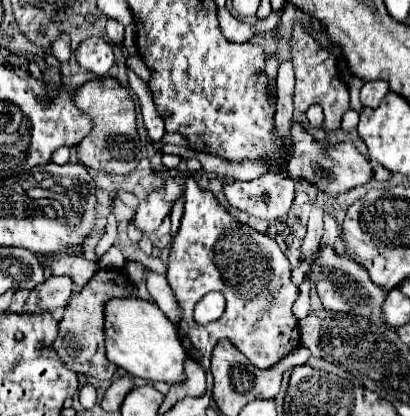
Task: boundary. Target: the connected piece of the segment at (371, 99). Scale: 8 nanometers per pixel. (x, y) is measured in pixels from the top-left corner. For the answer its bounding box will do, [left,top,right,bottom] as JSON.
[360,79,388,109]

